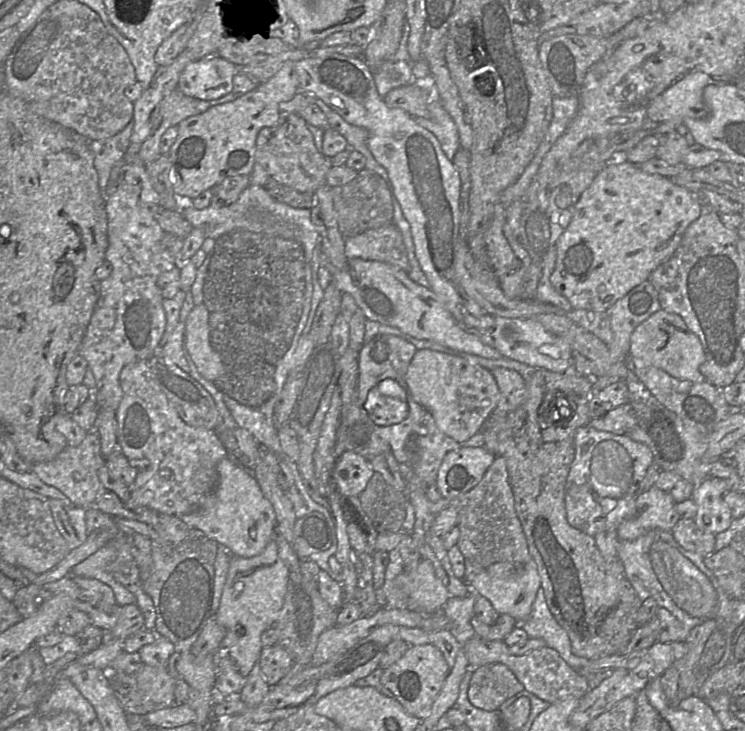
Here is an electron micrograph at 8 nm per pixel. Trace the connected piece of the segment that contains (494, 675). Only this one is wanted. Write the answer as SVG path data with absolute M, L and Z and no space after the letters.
M504 664L482 665L472 672L468 688L470 703L485 711L498 711L507 699L524 690L523 684Z

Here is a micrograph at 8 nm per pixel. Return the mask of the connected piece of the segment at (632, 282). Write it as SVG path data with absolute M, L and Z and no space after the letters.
M623 157L614 159L614 163L607 164L594 178L589 187L582 193L575 205L572 218L562 232L556 243L557 259L555 269L550 277L554 288L564 295L573 309L587 309L594 311L606 311L617 300L624 297L630 290L649 279L651 273L663 262L668 260L677 249L687 227L697 220L701 214L701 203L696 195L685 187L679 186L670 178L649 174L641 170L637 165L625 160Z

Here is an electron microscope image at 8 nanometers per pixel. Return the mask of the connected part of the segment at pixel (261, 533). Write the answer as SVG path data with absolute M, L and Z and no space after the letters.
M229 457L218 463L217 472L217 486L201 507L191 514L176 517L189 527L202 531L218 544L224 545L235 556L242 558L257 556L271 540L274 540L276 526L274 508L264 497L256 478L232 463Z

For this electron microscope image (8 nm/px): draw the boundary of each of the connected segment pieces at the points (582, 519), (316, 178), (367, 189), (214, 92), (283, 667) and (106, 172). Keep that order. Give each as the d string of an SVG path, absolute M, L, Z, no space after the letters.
M590 425L576 430L574 445L575 457L565 487L569 524L593 537L605 530L617 530L626 518L634 515L639 484L654 462L651 449L627 434L601 431Z
M280 112L275 126L259 131L255 163L260 164L276 182L302 193L314 193L326 183L326 174L331 167L328 157L317 149L313 134L303 117L289 112Z
M363 169L357 177L343 186L332 187L334 209L338 229L347 239L366 230L376 229L393 223L393 198L387 183L375 172Z
M217 54L193 61L181 73L177 88L186 96L217 100L232 91L238 66Z
M279 645L263 648L258 662L270 688L287 676L294 663L290 654Z
M132 119L121 131L112 137L89 141L90 150L94 156L94 167L98 174L98 184L101 191L105 190L113 166L122 158L130 144L134 128Z

